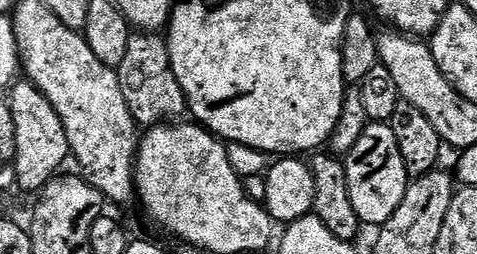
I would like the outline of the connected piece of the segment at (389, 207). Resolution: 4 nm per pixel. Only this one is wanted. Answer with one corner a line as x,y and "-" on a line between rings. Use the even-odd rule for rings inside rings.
369,122
366,130
357,138
357,143
349,150
349,155
344,155
345,171
347,172
347,192
351,192
351,208
359,216
359,220
366,227
380,228
399,208
403,196
407,192
411,176
403,164
403,156
399,152
399,140
395,140
392,125
383,122

